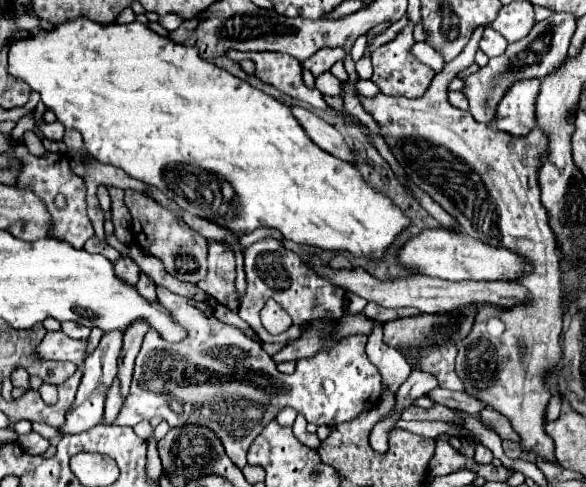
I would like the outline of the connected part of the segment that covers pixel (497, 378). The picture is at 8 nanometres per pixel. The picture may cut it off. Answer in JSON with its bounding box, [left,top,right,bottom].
[363,27,565,463]

